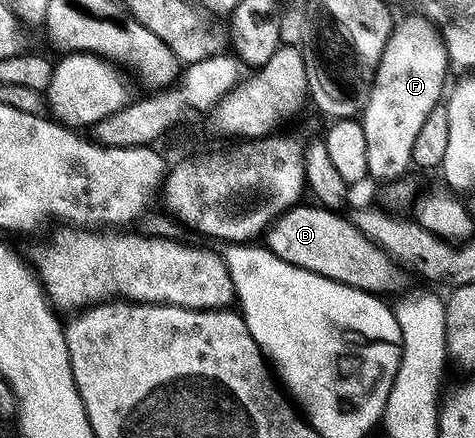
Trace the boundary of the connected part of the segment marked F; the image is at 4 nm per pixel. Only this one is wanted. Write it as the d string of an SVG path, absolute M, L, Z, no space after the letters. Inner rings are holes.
M407 17L403 22L400 20L394 26L384 54L381 55L380 65L376 67L375 79L368 92L368 103L361 114L365 145L369 147L367 172L372 178L376 177L376 182L402 178L406 174L403 172L412 168L413 143L417 139L417 134L421 132L425 119L429 119L429 113L444 100L445 90L449 85L447 75L449 76L447 51L440 26L435 26L427 17Z

